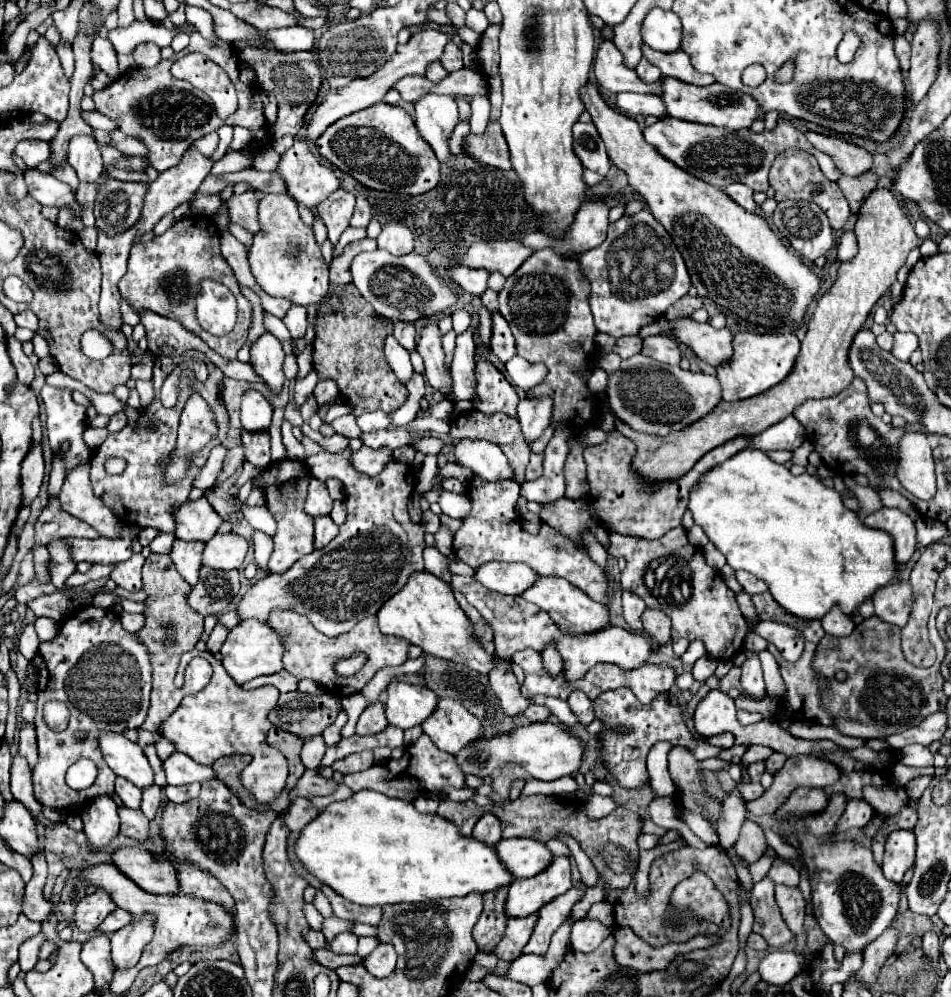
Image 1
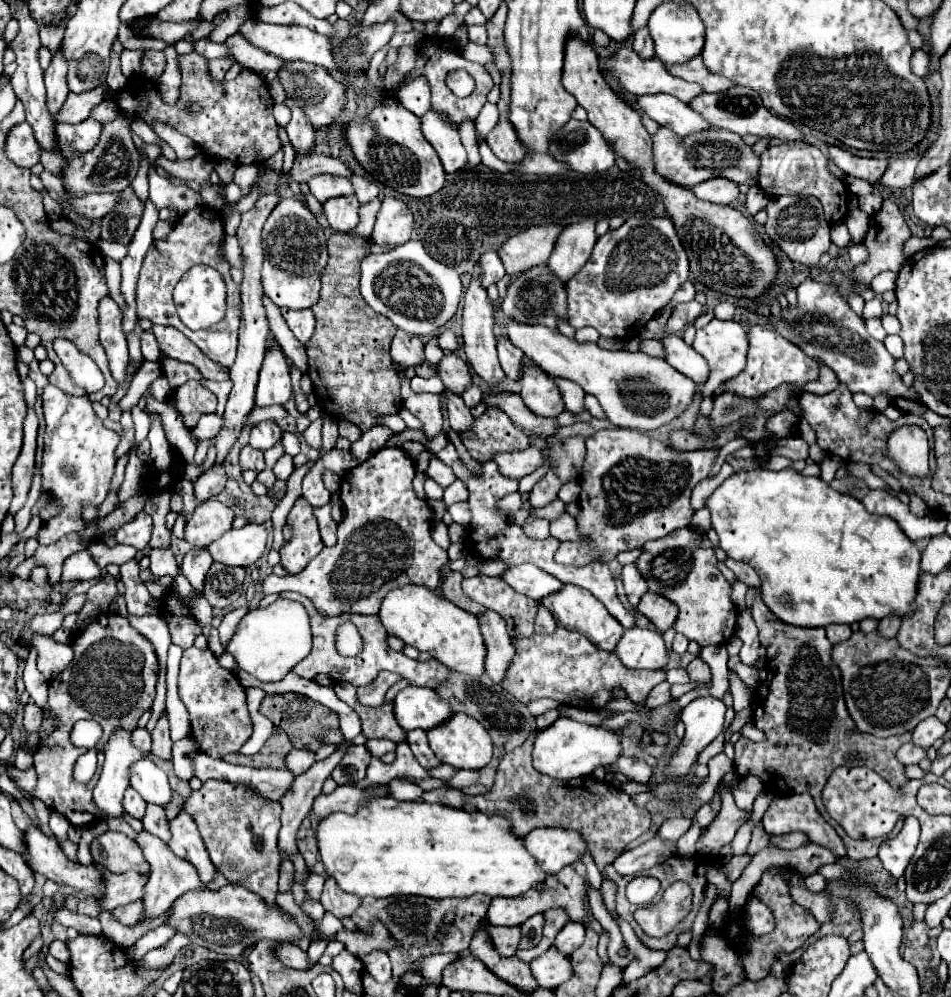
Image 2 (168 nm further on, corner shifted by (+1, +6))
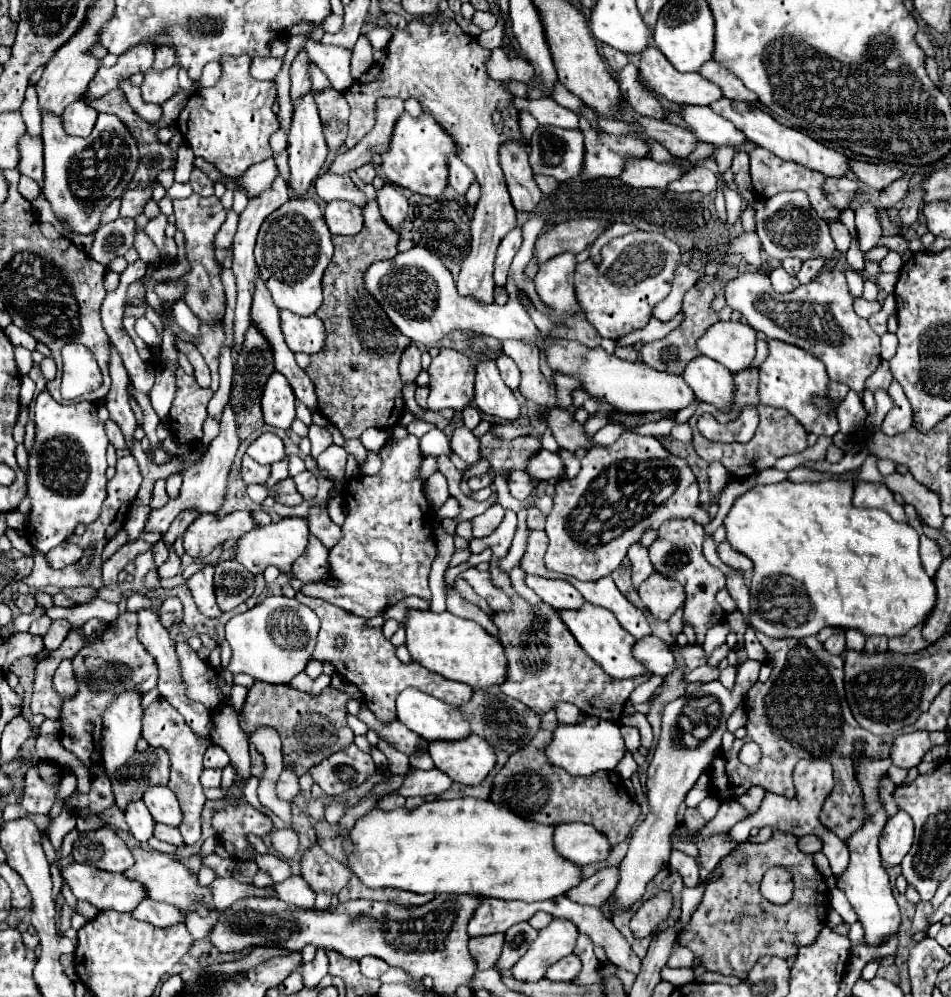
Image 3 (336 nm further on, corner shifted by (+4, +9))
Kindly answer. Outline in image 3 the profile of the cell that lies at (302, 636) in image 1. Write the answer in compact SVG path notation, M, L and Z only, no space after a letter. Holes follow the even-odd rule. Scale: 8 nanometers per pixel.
M298 592L294 596L298 602L306 604L308 608L312 608L318 618L320 618L320 632L318 632L318 640L316 640L316 648L312 652L312 660L320 660L320 662L330 662L338 674L360 688L360 692L364 694L364 702L366 706L376 714L376 718L380 718L382 722L390 722L396 718L396 708L394 708L394 700L396 696L404 690L404 688L418 688L424 690L426 694L432 694L452 706L460 706L462 702L470 700L472 688L468 684L462 682L454 682L454 680L446 680L444 676L430 672L428 668L424 668L418 662L412 664L404 664L398 660L396 656L396 648L392 646L390 640L384 638L382 628L368 628L366 620L362 616L350 614L334 604L328 604L324 600L306 596L302 592ZM336 636L344 636L346 638L346 648L344 650L336 650L334 648L334 638Z

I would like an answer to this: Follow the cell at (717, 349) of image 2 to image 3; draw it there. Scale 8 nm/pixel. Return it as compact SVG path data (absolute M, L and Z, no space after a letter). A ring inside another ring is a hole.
M718 320L698 338L696 348L734 374L752 362L756 354L756 332L744 322Z

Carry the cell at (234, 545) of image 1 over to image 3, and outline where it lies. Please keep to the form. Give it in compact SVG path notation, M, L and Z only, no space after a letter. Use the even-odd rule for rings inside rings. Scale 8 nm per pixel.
M282 518L268 526L258 526L256 530L250 530L236 540L234 560L238 560L252 574L262 574L270 564L278 566L280 572L290 572L294 558L298 558L298 554L302 554L302 550L306 548L308 534L310 532L306 526L306 518Z

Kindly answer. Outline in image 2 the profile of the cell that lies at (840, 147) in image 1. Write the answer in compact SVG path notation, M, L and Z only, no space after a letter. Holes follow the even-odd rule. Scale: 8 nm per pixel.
M829 147L829 157L843 173L865 179L867 183L873 183L873 185L879 183L879 179L887 171L887 159L861 159L839 147Z

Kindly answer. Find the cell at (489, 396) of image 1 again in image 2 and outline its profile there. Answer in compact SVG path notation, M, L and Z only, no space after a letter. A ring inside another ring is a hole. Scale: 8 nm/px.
M491 393L487 399L485 399L491 407L497 405L501 411L507 413L507 417L523 431L529 431L529 433L547 433L547 435L553 435L557 433L559 425L557 425L557 419L555 417L539 417L535 413L531 413L525 403L521 401L519 395L513 395L513 393Z

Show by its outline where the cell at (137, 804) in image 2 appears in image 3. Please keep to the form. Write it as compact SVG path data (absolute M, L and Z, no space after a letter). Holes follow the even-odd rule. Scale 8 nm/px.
M142 800L128 802L128 806L124 808L124 816L126 816L130 832L136 840L146 842L152 836L154 820L152 820L152 814L150 814L150 810L146 810L146 804Z

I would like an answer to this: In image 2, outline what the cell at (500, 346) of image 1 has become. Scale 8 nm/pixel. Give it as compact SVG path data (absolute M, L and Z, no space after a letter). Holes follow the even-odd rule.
M499 339L497 341L497 351L499 351L499 361L501 361L501 367L505 371L505 375L513 381L519 379L519 367L521 367L521 359L523 359L523 353L521 349L517 349L511 341L507 339Z

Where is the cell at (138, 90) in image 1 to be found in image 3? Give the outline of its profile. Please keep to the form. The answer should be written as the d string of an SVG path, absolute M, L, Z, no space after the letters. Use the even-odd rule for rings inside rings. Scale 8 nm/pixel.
M242 56L242 58L224 58L224 60L222 60L222 70L224 70L224 72L222 72L220 82L218 82L214 88L202 88L202 92L194 92L194 94L190 96L188 104L184 106L184 110L182 110L180 116L178 116L178 130L182 132L182 136L186 138L186 142L190 144L190 148L194 150L194 154L196 154L196 156L202 156L202 158L208 160L210 164L214 164L224 176L240 176L240 174L242 174L246 168L250 168L252 164L258 164L258 162L270 158L270 156L272 156L272 148L270 148L270 144L268 144L268 138L278 130L278 118L276 118L276 114L272 112L272 104L274 104L274 100L276 100L276 88L274 88L272 82L260 82L260 80L252 78L250 72L248 72L250 62L252 62L250 56Z

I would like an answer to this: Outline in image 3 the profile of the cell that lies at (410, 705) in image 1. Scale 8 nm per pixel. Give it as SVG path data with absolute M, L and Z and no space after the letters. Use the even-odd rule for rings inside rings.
M406 688L402 694L398 694L396 710L398 710L396 718L406 728L410 728L412 732L416 732L420 738L424 738L428 742L432 742L432 740L458 740L458 738L466 738L470 734L470 726L462 718L458 708L454 708L448 702L442 702L430 694L424 694L422 690L416 690L416 688Z

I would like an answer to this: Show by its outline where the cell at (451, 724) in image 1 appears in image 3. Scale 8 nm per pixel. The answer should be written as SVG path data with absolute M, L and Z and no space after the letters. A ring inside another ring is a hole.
M476 734L454 742L430 742L428 752L438 770L468 786L480 784L496 764L492 746Z

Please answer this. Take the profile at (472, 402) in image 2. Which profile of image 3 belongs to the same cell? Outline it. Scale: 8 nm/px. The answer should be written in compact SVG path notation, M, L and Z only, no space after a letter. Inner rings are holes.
M466 406L462 410L462 414L464 414L464 426L470 428L470 430L480 422L480 412L474 406Z

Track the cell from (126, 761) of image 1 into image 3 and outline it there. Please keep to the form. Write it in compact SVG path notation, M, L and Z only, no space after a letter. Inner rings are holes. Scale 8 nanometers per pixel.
M150 784L142 796L144 804L148 806L150 814L154 816L156 822L170 824L170 826L180 826L182 822L182 812L178 806L178 800L174 792L168 786L162 784Z

